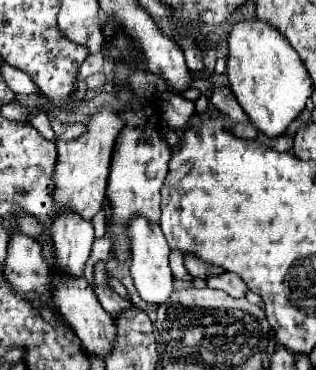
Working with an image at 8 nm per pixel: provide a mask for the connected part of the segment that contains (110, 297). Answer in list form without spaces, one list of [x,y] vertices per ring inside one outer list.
[[[96,262],[96,266],[94,266],[94,278],[96,278],[96,290],[94,290],[94,292],[96,292],[102,308],[104,308],[112,318],[122,316],[122,312],[124,312],[126,308],[128,308],[128,310],[130,310],[130,308],[136,308],[130,300],[118,296],[114,290],[110,290],[110,288],[106,286],[108,274],[106,274],[106,270],[104,270],[104,262]]]

